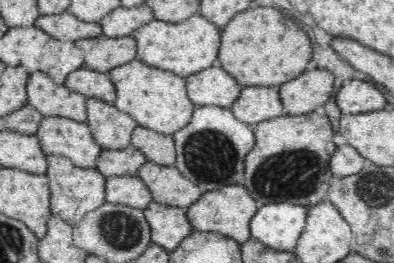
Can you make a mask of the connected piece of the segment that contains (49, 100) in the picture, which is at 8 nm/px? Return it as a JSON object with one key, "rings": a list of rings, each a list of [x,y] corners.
{"rings":[[[32,72],[26,80],[26,102],[43,116],[60,116],[86,123],[86,97],[56,84],[49,74]]]}

